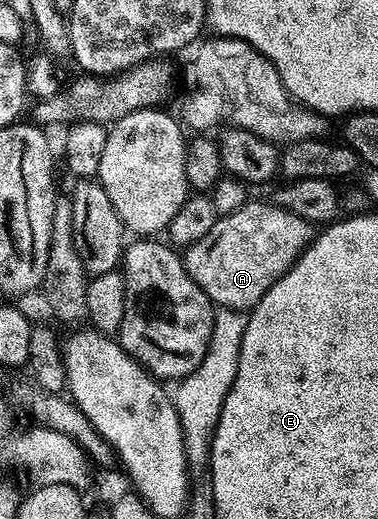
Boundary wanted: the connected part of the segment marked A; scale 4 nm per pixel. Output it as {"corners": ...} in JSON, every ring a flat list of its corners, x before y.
{"corners":[[247,201,231,215,219,218,201,241,186,248,185,266,212,304,246,312,293,266,312,238,312,224,278,203]]}

